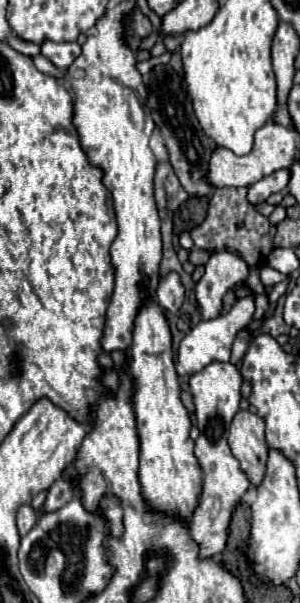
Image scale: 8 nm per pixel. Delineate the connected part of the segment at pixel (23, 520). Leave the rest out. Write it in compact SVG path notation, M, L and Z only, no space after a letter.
M21 506L17 512L17 528L19 528L19 536L25 536L37 522L37 512L31 506Z

